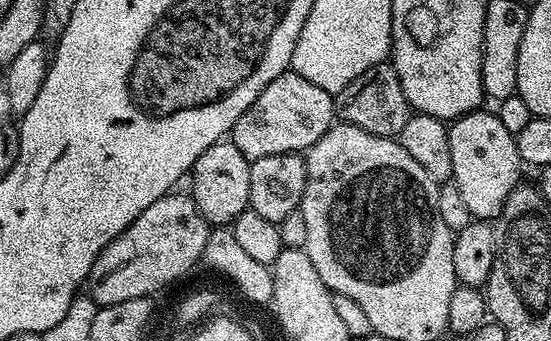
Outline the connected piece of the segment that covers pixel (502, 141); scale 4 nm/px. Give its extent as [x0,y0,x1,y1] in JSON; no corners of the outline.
[447,110,522,221]

